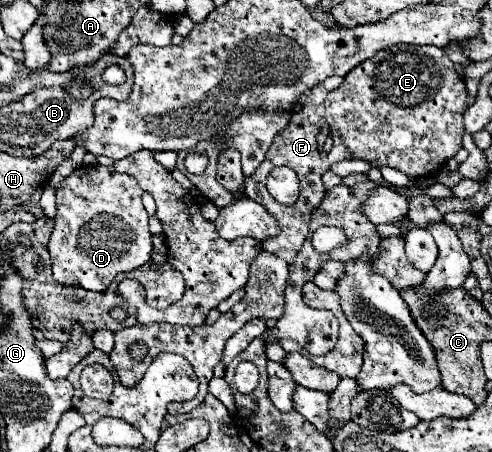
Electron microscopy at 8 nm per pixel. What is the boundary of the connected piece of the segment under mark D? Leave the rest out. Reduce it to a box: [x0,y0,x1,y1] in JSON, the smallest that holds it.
[48,166,152,290]

